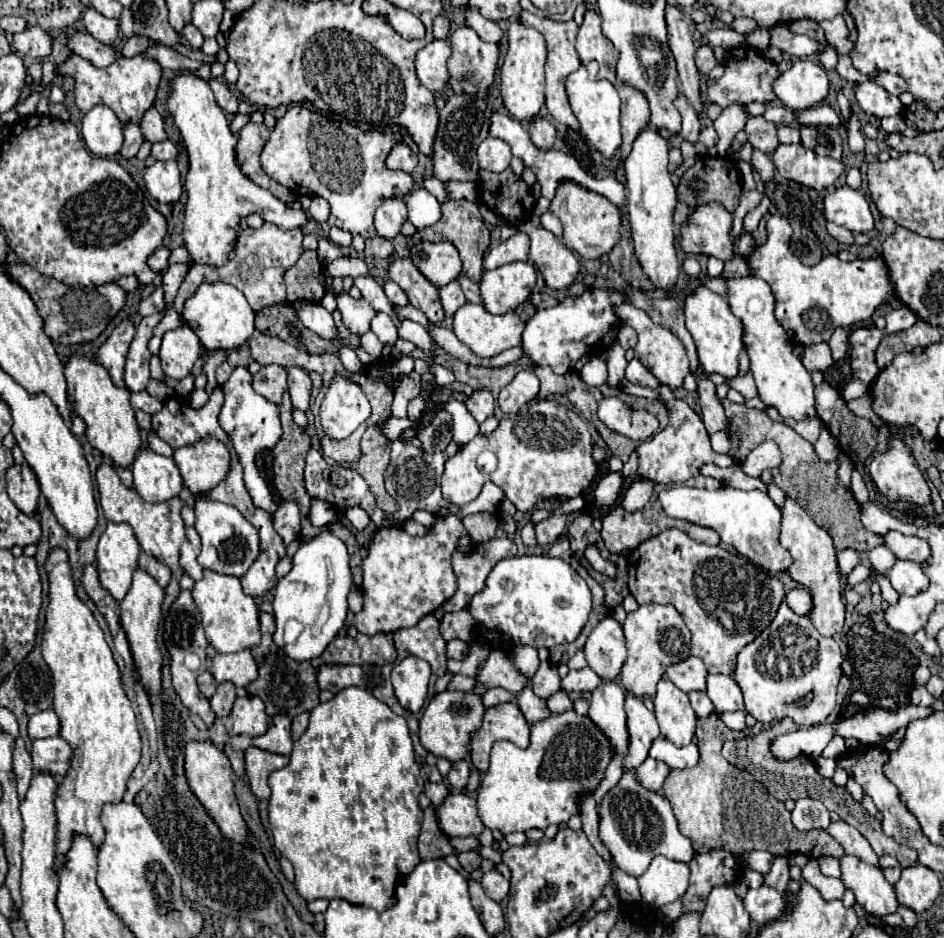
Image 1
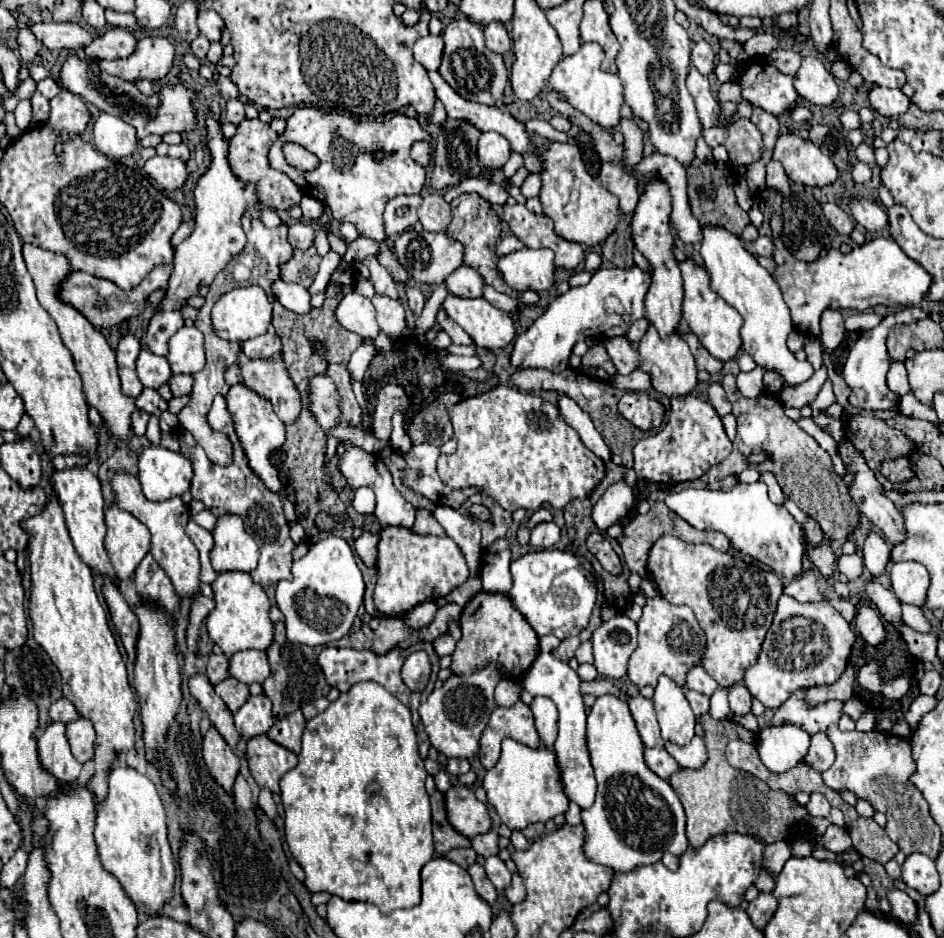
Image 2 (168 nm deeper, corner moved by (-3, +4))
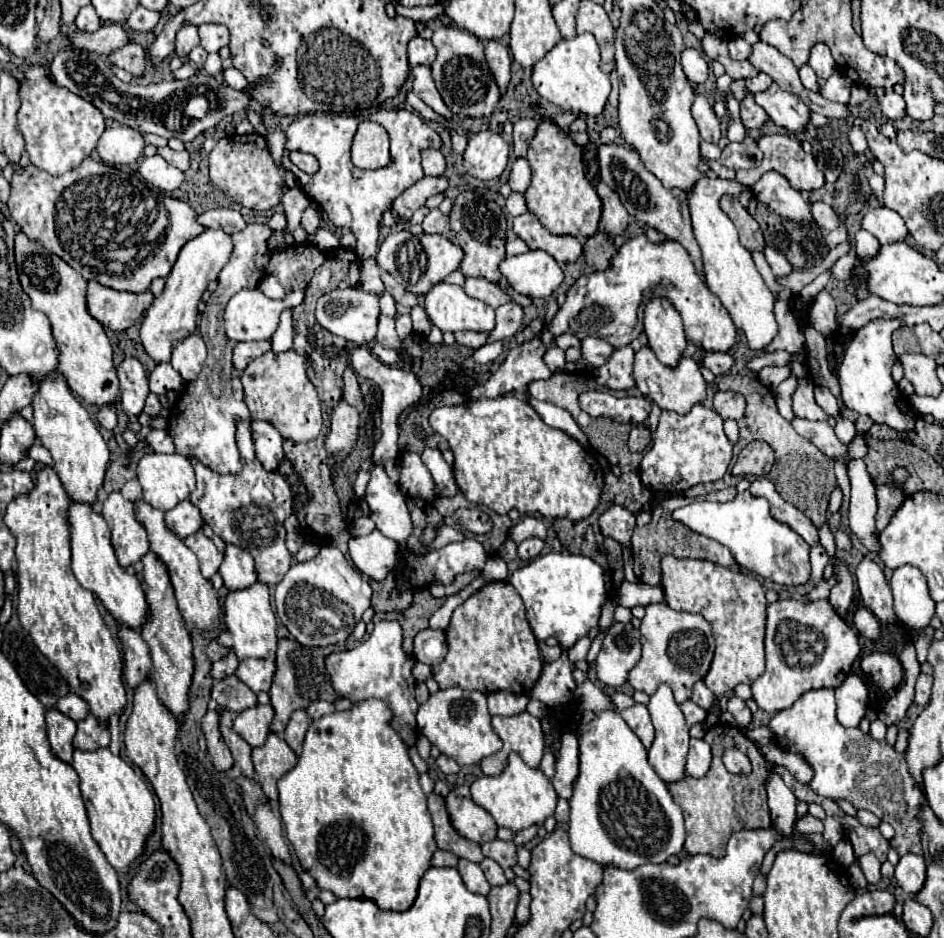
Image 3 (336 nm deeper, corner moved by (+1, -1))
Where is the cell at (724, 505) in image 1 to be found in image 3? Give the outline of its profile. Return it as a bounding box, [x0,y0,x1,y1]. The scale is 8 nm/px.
[672,491,810,585]

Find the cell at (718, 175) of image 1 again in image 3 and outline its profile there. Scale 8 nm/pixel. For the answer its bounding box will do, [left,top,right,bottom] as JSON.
[720,195,764,251]

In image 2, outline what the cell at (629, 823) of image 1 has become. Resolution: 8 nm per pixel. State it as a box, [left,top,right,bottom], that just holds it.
[582,694,688,872]

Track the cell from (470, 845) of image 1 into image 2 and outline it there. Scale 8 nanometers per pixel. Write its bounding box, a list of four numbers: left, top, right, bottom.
[472,830,498,856]

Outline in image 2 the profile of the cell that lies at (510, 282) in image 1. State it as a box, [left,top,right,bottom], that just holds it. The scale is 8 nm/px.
[498,248,554,292]

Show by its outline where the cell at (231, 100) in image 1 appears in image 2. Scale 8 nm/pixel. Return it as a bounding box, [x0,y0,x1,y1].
[226,98,244,126]

